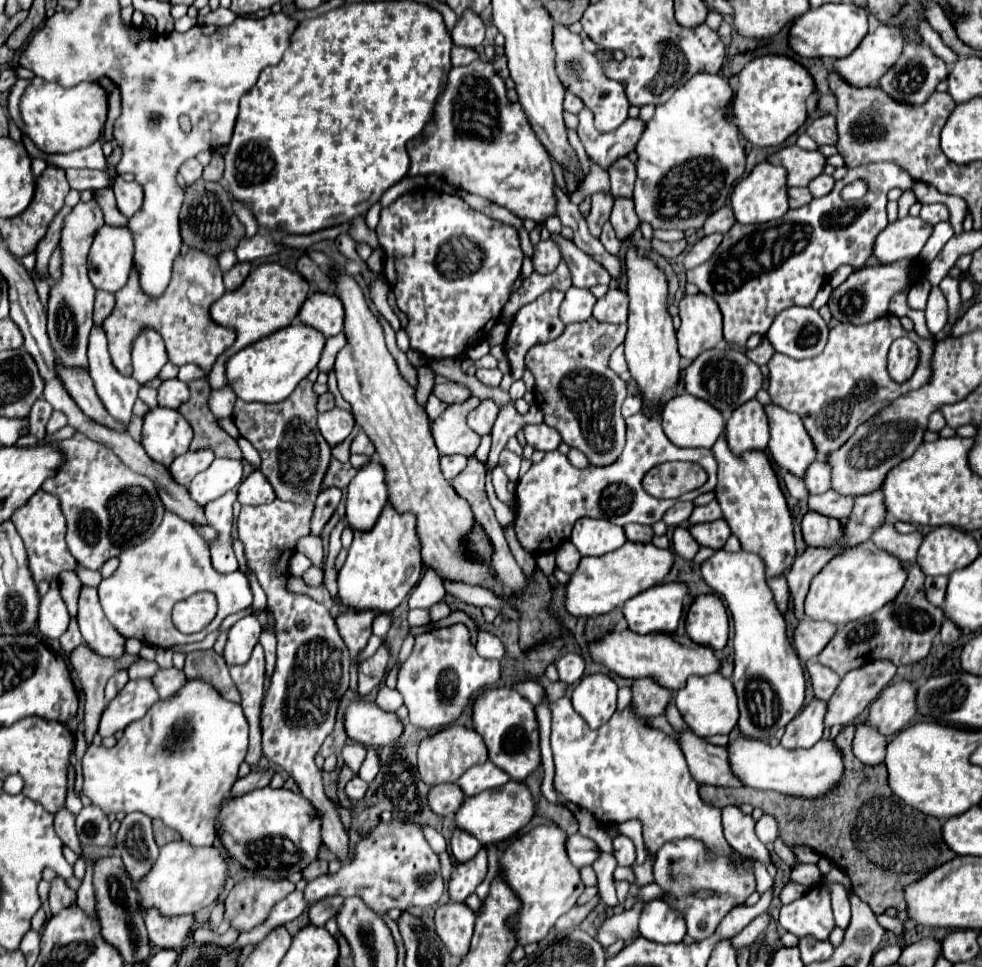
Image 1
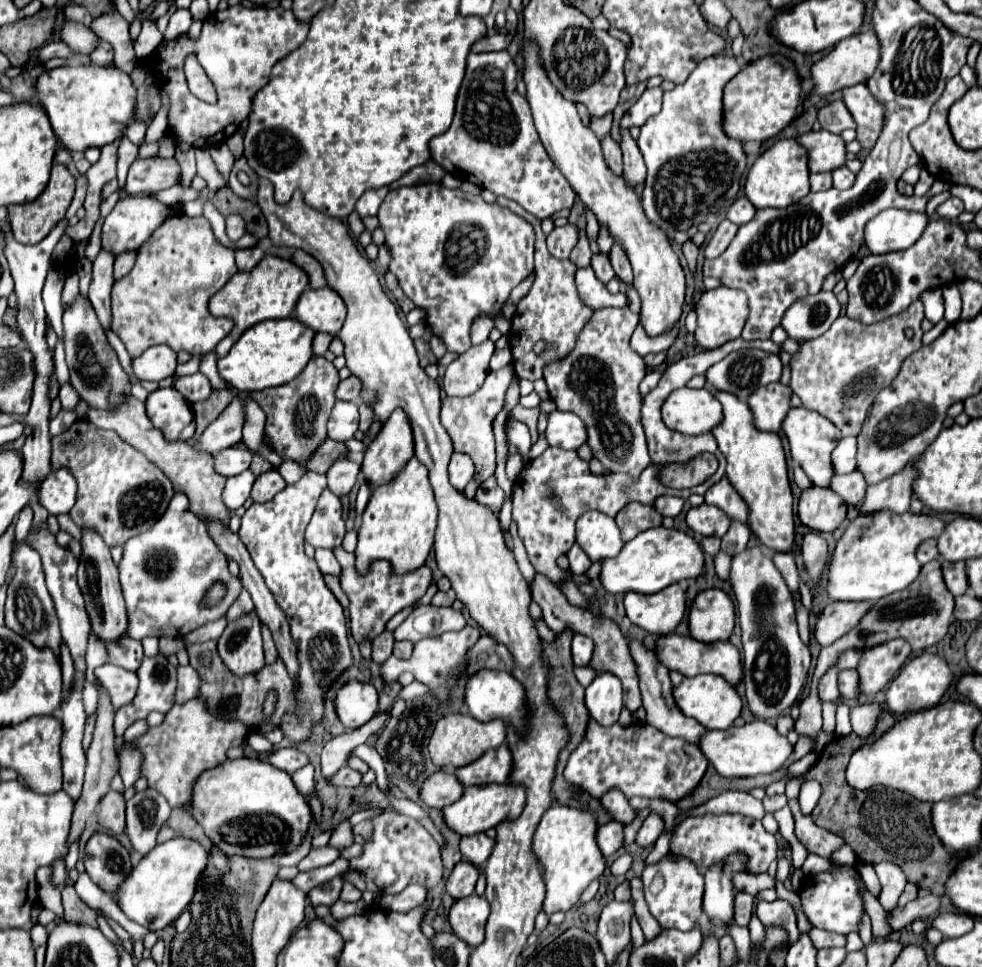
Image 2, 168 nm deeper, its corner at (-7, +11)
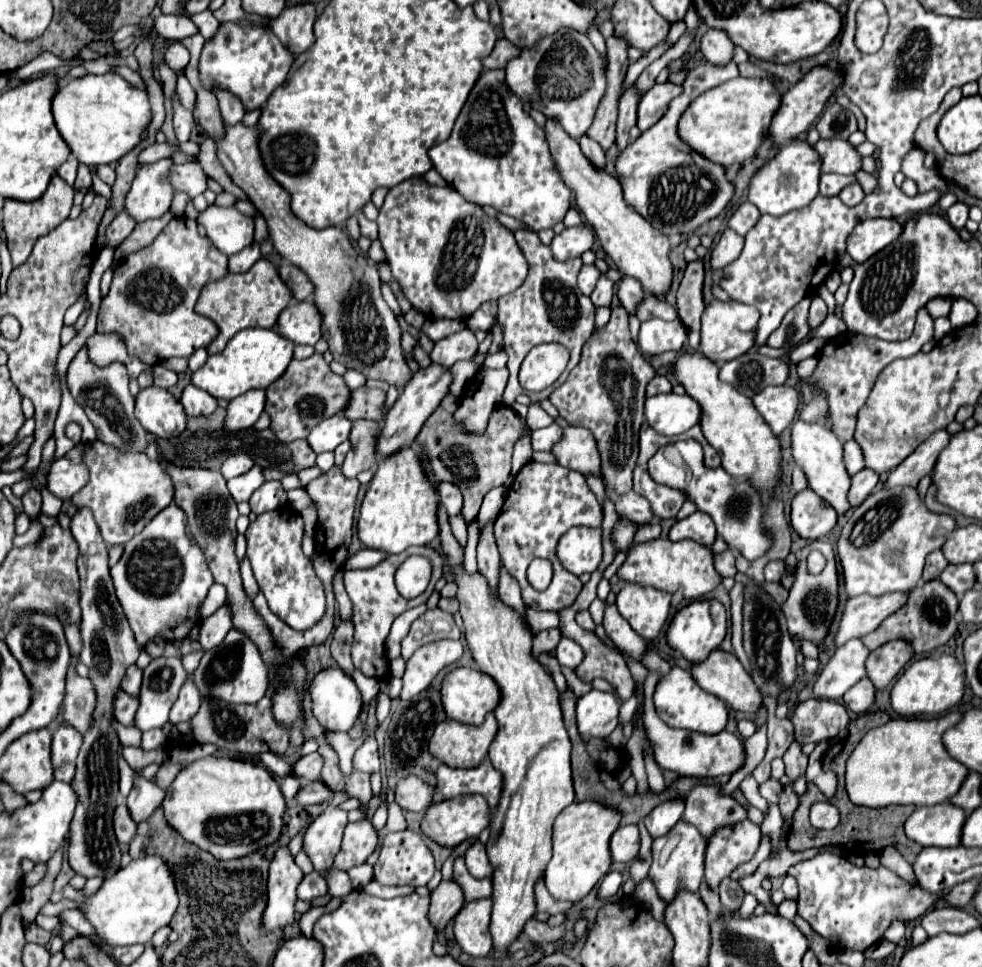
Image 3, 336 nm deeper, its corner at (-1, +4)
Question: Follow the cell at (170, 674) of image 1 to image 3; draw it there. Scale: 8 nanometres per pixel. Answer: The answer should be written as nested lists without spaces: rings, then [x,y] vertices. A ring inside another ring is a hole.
[[[188,678],[186,684],[180,688],[180,696],[176,700],[176,704],[170,710],[170,722],[178,724],[178,722],[188,722],[200,708],[200,692],[198,688],[194,688],[194,682]]]

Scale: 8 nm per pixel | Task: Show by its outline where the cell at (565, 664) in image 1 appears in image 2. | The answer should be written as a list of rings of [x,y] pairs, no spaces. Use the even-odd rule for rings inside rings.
[[[576,633],[574,639],[572,639],[572,659],[574,659],[574,665],[576,667],[586,667],[590,663],[590,659],[592,659],[592,649],[594,649],[592,639]]]

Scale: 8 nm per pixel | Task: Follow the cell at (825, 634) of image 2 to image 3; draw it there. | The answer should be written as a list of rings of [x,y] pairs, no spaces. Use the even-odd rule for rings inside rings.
[[[892,592],[886,596],[856,596],[846,602],[838,630],[834,634],[834,646],[846,644],[850,638],[866,636],[880,626],[880,622],[904,606],[908,594]]]

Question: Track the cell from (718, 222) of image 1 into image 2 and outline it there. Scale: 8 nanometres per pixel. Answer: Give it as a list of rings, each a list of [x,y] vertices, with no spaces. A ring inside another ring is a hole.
[[[738,197],[726,213],[726,217],[736,225],[744,225],[744,223],[752,221],[754,215],[756,215],[756,207],[746,197]]]

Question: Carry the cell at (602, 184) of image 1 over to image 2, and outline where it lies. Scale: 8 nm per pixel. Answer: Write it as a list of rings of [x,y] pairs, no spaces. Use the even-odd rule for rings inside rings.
[[[608,113],[608,115],[602,115],[600,118],[592,119],[592,131],[596,133],[596,137],[598,139],[602,139],[604,135],[608,135],[610,133],[610,127],[612,127],[612,113]]]

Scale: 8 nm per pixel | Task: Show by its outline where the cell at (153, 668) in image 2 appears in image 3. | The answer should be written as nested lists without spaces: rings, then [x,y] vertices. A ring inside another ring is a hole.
[[[158,658],[144,668],[140,706],[134,716],[134,726],[142,732],[162,728],[168,722],[168,712],[178,698],[178,690],[186,680],[186,672],[178,658]],[[170,670],[170,678],[164,680],[162,672]]]

